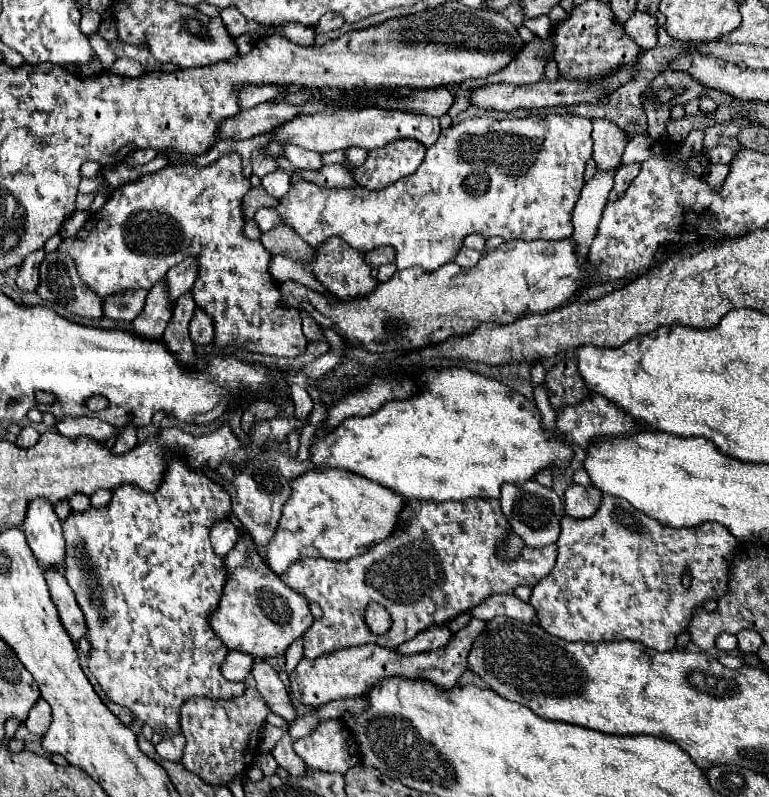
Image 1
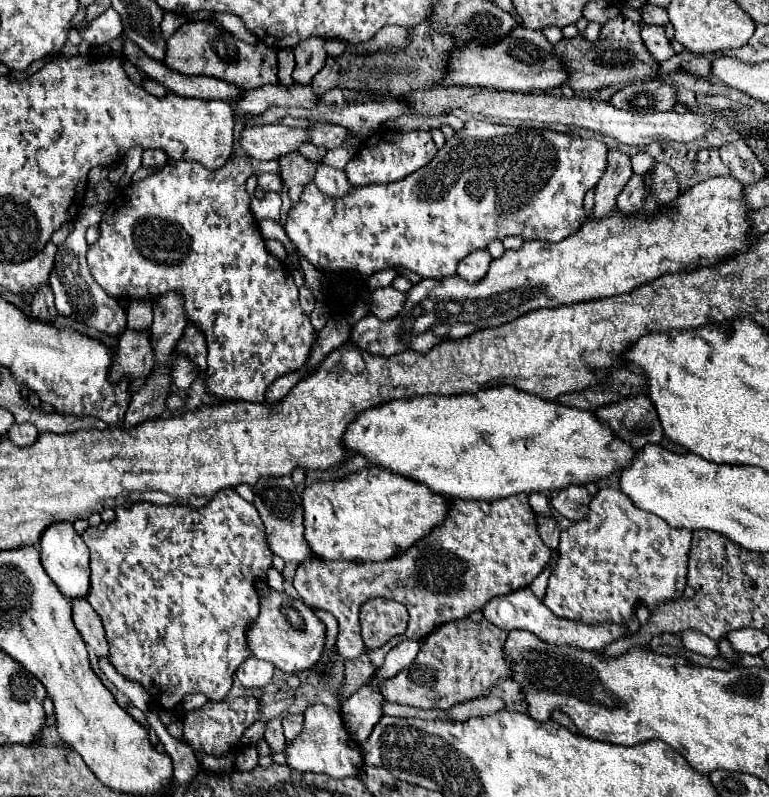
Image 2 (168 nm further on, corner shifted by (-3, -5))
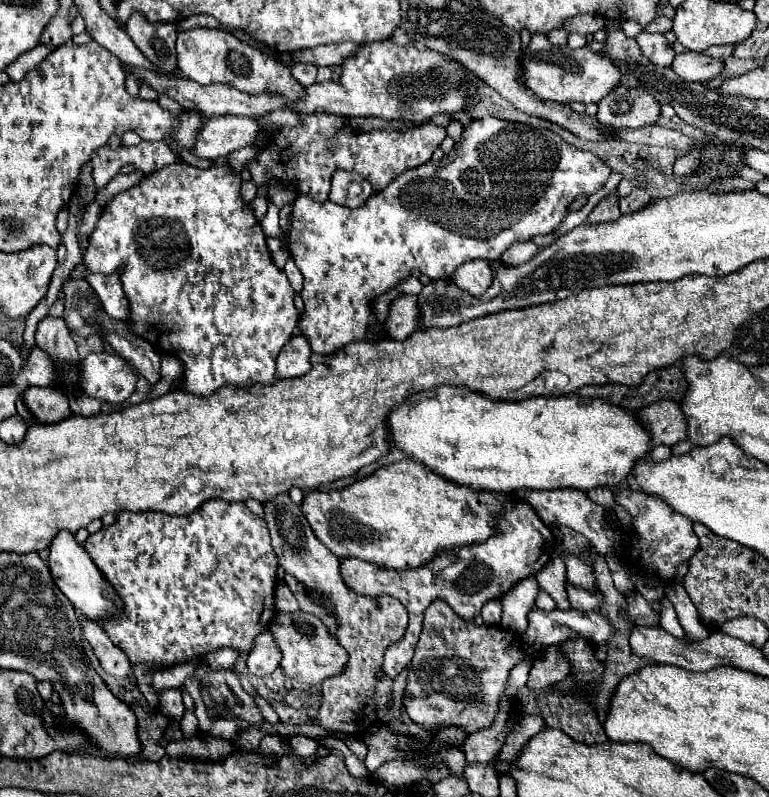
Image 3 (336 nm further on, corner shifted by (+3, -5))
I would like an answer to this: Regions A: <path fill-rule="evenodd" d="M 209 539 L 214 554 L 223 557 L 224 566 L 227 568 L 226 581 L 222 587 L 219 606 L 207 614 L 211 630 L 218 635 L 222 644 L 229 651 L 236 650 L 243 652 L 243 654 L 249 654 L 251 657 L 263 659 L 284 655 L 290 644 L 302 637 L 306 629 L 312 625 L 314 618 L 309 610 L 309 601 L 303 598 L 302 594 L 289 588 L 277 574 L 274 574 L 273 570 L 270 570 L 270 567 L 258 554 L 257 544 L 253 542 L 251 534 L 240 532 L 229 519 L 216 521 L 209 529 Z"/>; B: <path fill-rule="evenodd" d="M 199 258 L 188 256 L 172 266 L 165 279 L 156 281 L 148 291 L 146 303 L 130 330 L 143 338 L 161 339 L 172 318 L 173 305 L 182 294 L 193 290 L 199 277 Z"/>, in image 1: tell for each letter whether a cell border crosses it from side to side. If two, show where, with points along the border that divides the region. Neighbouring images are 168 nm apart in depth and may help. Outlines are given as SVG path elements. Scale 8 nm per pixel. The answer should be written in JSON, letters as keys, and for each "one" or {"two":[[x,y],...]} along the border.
{"A":{"two":[[239,531],[232,548],[222,556]]},"B":{"two":[[165,278],[169,298],[174,303]]}}

